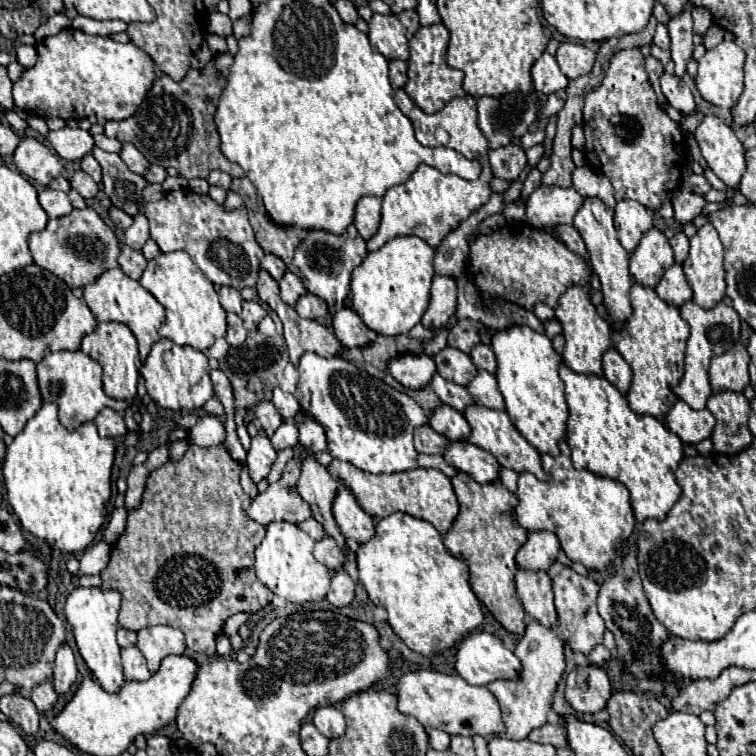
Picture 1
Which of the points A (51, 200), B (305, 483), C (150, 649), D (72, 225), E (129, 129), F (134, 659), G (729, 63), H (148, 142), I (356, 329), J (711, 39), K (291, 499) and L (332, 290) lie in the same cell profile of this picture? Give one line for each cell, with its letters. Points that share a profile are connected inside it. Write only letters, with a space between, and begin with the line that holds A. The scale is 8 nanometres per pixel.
A
B
C
D
E H
F
G
I
J
K
L

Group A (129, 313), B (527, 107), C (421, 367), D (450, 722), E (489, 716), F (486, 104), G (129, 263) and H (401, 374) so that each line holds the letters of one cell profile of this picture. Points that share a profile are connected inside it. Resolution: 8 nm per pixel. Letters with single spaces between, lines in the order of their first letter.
A
B F
C H
D E
G

